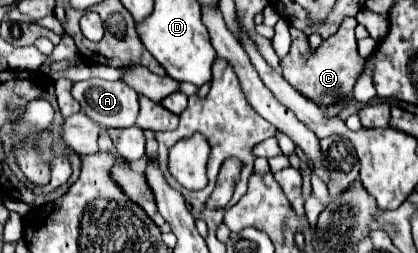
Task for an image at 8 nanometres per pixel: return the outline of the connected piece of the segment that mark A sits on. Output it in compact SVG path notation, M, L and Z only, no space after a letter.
M88 79L72 85L72 97L80 103L82 111L96 123L104 127L132 127L138 117L138 93L124 81L104 81Z

